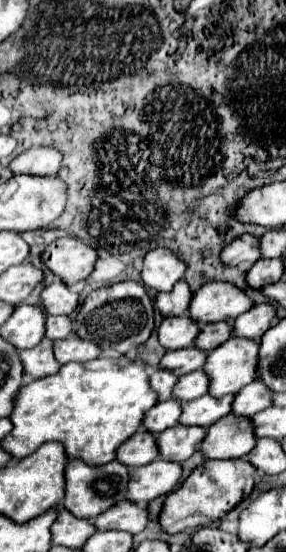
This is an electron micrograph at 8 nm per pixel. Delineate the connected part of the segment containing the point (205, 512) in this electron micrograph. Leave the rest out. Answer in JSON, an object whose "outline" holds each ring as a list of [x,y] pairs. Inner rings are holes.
{"outline":[[[230,459],[230,461],[202,461],[186,481],[172,491],[158,515],[158,523],[162,531],[174,535],[186,529],[196,529],[204,525],[212,525],[222,519],[230,509],[234,509],[244,497],[254,489],[254,473],[256,469],[246,459]]]}

